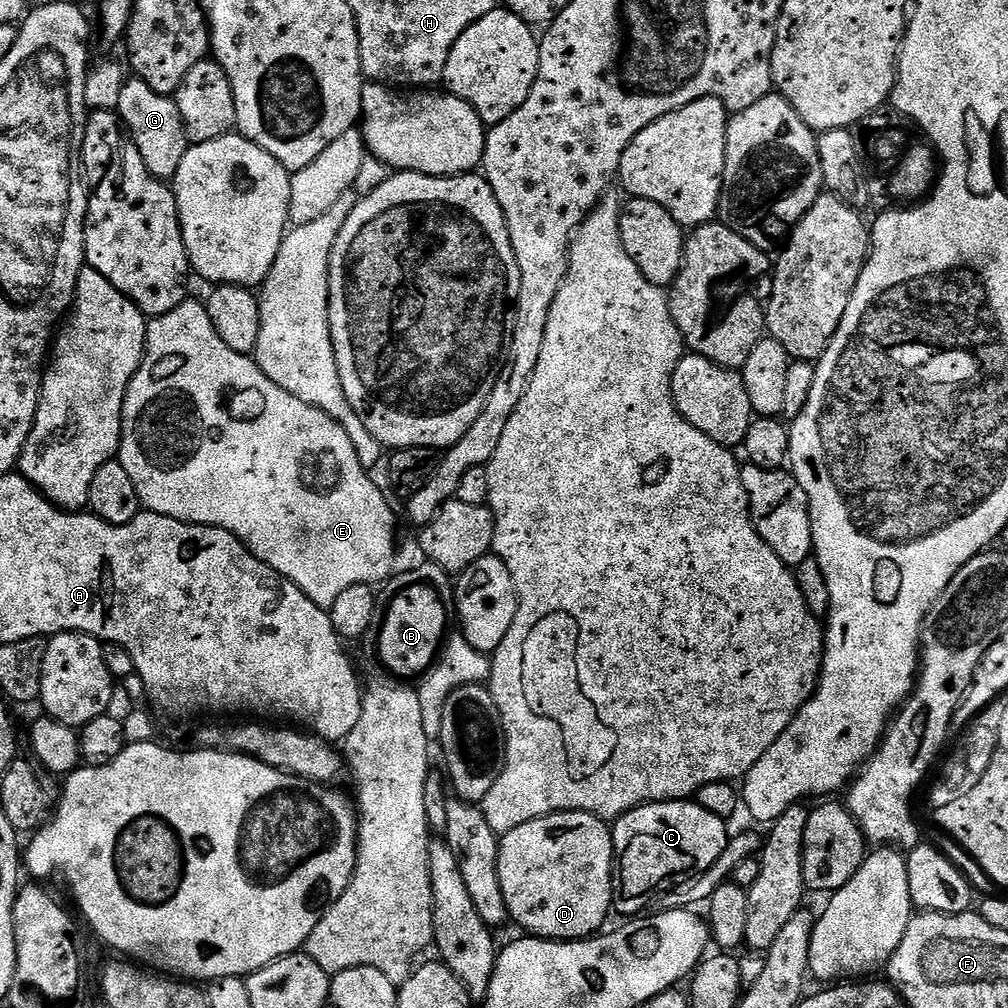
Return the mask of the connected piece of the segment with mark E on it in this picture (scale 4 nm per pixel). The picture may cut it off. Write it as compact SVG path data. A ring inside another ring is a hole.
M186 298L177 308L170 310L170 314L148 320L148 347L144 361L134 374L124 399L124 421L118 459L122 466L126 466L126 471L138 489L140 503L147 511L157 512L166 518L181 520L187 524L221 528L234 534L263 564L270 566L285 580L294 582L294 586L298 586L298 590L302 590L302 594L306 594L306 598L310 598L310 602L320 608L330 610L334 601L345 590L350 590L350 586L376 586L393 575L392 563L396 560L396 516L388 505L389 497L385 489L381 485L380 489L368 477L371 476L369 469L364 468L362 462L358 462L358 450L354 450L350 434L346 434L346 430L342 430L342 426L334 418L330 418L330 414L302 402L302 398L294 398L294 394L270 382L270 378L262 374L252 356L243 356L230 350L230 346L226 346L226 342L218 338L214 322L210 322L207 303L200 301L199 304L192 298Z

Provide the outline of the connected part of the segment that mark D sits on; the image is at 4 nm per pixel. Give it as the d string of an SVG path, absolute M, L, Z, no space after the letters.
M552 812L549 816L539 816L530 822L522 822L514 826L514 830L503 833L499 837L498 846L498 882L502 884L502 898L506 898L506 910L511 923L525 928L527 935L542 940L582 940L591 938L605 927L604 919L608 912L613 911L612 906L612 869L614 857L612 855L612 829L598 816L591 816L588 812Z

